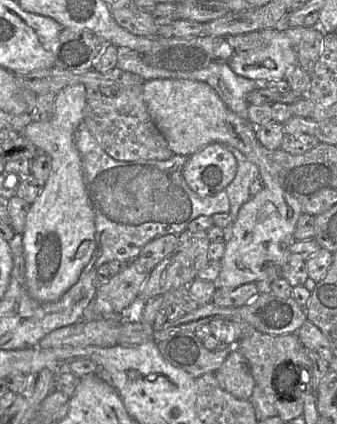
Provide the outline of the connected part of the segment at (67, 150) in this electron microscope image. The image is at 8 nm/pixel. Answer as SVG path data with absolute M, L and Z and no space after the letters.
M85 85L66 86L55 98L52 117L44 122L31 122L21 133L51 158L49 178L30 206L22 233L27 289L39 302L56 301L66 293L78 281L96 250L94 212L74 140L76 130L84 122L86 103Z

